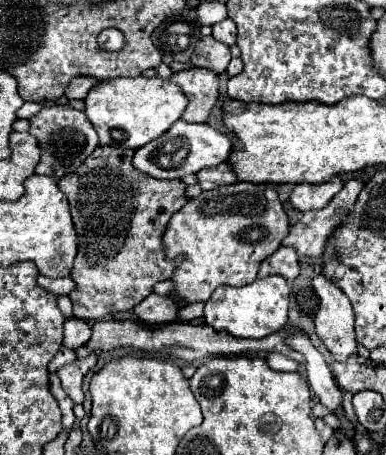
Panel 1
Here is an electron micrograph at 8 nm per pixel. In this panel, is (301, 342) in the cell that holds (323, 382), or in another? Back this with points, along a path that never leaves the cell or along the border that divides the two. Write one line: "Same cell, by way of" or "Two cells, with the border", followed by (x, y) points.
Same cell, by way of (314, 362)

